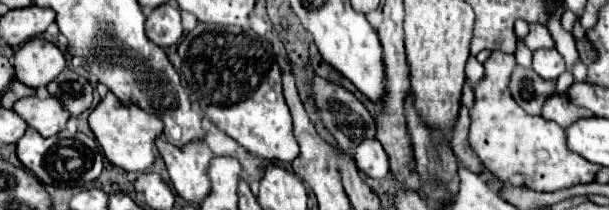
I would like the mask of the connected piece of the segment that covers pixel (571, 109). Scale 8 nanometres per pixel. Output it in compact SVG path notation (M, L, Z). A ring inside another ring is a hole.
M555 93L555 95L551 95L551 99L547 99L547 103L543 103L541 115L545 119L559 123L561 127L569 127L573 121L577 121L581 117L591 117L591 111L587 111L585 107L575 107L567 99L567 93Z

